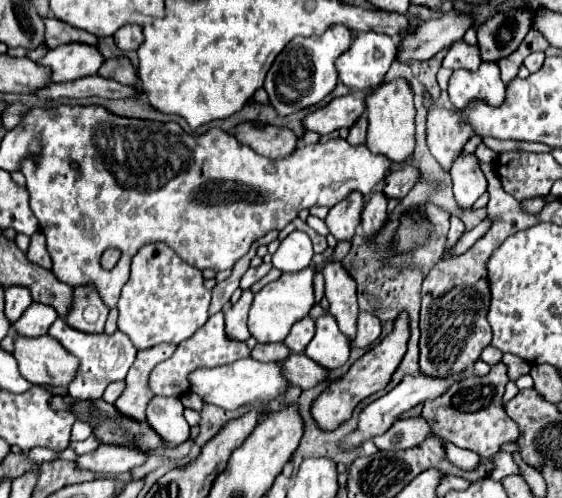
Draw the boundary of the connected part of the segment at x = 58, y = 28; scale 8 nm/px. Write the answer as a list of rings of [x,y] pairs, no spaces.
[[[43,18],[43,22],[45,22],[45,44],[49,48],[57,48],[59,44],[67,44],[67,42],[97,44],[95,36],[91,36],[89,32],[79,30],[75,26],[69,26],[59,18]]]

